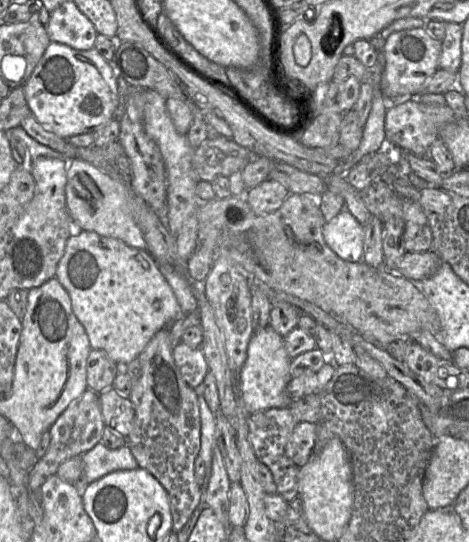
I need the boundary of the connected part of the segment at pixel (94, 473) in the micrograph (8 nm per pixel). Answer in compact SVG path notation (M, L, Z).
M101 442L81 455L83 462L83 475L75 484L78 489L83 489L101 477L117 470L136 469L138 463L129 447L123 445L116 449L109 449Z

